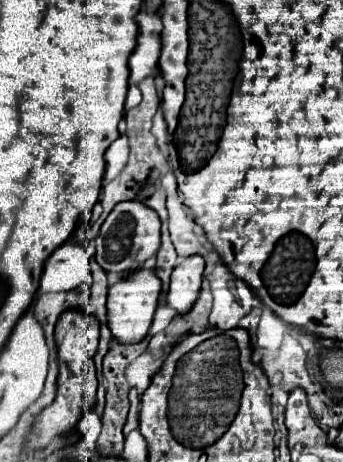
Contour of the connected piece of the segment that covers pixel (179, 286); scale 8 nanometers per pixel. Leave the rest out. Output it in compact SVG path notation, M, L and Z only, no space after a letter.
M199 254L187 256L171 274L171 286L167 294L167 304L175 308L177 314L185 314L195 298L199 296L201 278L205 270L205 260Z

